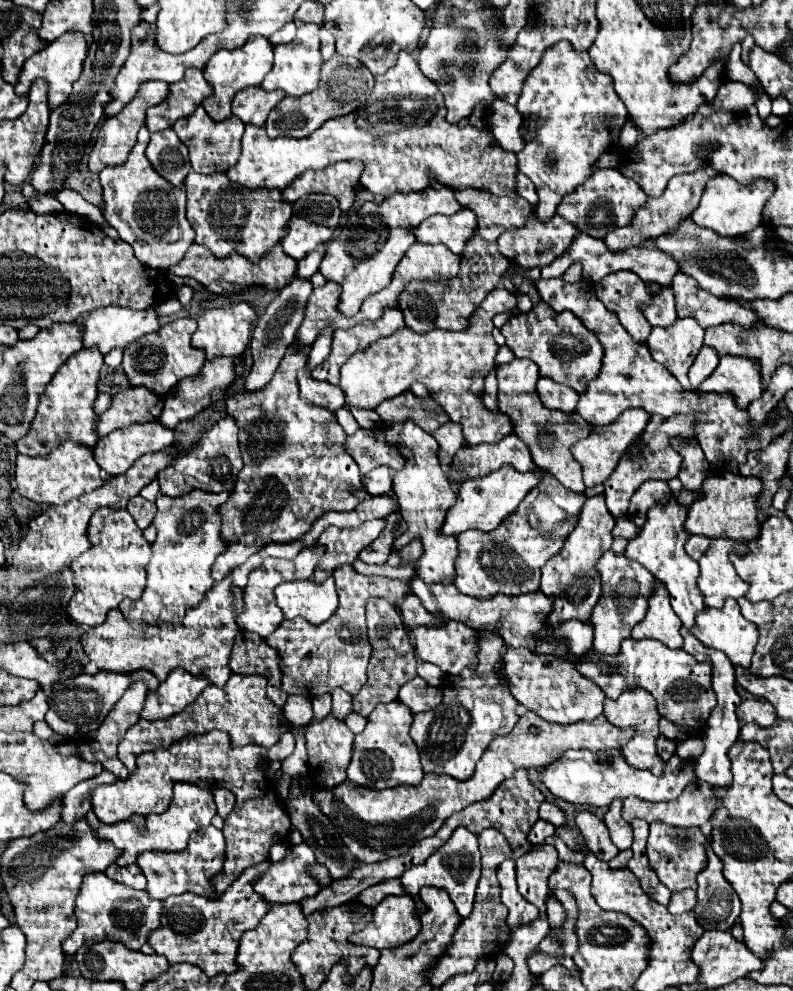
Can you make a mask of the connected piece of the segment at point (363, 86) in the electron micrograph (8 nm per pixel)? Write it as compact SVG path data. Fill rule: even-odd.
M335 54L331 60L327 60L323 64L323 72L321 72L317 90L313 90L311 94L305 94L303 98L287 96L277 104L277 108L269 114L269 118L265 122L267 134L271 138L277 138L277 136L305 138L311 132L315 132L323 122L337 118L337 116L351 114L361 104L365 104L365 100L369 98L369 92L373 90L373 82L375 82L373 74L365 66L343 64L343 62L339 62L339 54Z

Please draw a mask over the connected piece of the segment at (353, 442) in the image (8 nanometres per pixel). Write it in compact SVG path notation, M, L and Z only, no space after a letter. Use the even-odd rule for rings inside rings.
M383 424L377 428L359 428L353 436L347 436L345 450L357 462L361 476L377 466L389 466L397 472L405 464L401 452L393 448L393 444L387 444Z

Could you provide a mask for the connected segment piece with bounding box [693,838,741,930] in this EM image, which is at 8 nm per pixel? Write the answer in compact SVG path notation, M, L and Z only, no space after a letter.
M711 840L705 842L707 866L697 874L697 904L695 916L705 930L729 930L741 912L737 892L723 876L719 856L711 848Z

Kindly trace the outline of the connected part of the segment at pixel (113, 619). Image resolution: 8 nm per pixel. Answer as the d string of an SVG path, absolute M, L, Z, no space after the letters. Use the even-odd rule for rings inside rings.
M369 496L363 502L359 502L359 506L355 510L351 510L351 512L327 512L325 516L321 516L313 524L311 532L307 532L301 540L295 540L295 542L289 542L289 544L269 544L261 552L251 556L245 564L235 568L223 582L215 582L213 588L201 600L201 604L197 604L195 608L189 608L189 612L185 614L185 618L181 622L163 624L159 628L141 630L139 622L129 622L129 620L123 618L123 614L119 610L113 610L113 612L109 612L107 620L101 626L93 628L91 632L87 632L81 638L81 644L83 644L85 652L87 652L87 656L101 670L109 670L109 672L135 672L135 670L147 668L149 672L153 672L159 678L159 682L163 682L171 670L183 668L183 670L191 672L193 676L207 678L207 680L211 680L211 684L221 688L223 684L227 684L227 680L231 676L229 658L231 658L233 638L239 632L239 626L235 624L235 618L233 618L231 586L245 588L249 572L253 568L257 568L267 556L293 558L301 548L313 546L317 542L319 534L327 526L331 526L331 524L339 526L339 528L351 528L351 526L359 526L365 520L385 518L385 516L389 516L395 510L397 510L397 502L393 498L389 498L389 496L373 496L371 498Z

